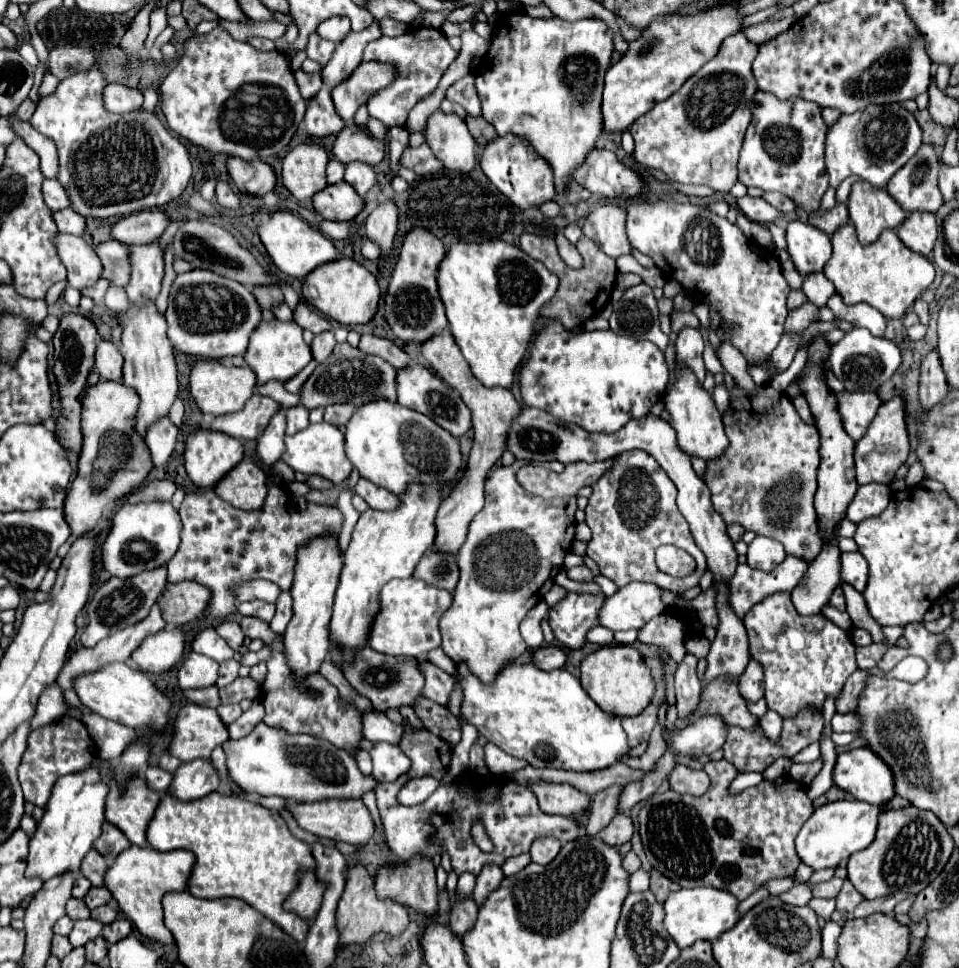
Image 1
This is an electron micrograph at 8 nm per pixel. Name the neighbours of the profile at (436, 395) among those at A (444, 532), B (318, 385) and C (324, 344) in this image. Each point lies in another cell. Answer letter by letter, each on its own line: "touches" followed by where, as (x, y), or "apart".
A: touches (453, 389)
B: touches (395, 385)
C: apart

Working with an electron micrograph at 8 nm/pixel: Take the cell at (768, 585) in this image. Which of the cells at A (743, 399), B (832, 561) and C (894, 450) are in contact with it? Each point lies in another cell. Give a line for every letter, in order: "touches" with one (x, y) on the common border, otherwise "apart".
A: touches (798, 558)
B: touches (800, 579)
C: apart

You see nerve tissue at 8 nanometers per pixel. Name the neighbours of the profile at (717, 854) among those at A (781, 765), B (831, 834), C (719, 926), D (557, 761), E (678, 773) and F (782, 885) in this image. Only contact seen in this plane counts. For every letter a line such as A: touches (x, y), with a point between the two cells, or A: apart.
A: touches (775, 778)
B: touches (798, 833)
C: touches (715, 887)
D: apart
E: touches (693, 794)
F: touches (774, 877)

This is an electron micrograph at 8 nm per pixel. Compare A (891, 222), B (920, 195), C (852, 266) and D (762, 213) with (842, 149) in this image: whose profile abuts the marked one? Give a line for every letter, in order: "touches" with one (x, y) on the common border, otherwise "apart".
A: touches (872, 184)
B: touches (902, 166)
C: apart
D: apart

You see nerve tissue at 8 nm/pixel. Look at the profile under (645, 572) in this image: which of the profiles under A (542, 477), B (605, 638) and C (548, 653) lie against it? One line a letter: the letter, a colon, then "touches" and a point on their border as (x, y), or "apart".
A: touches (603, 472)
B: apart
C: apart

